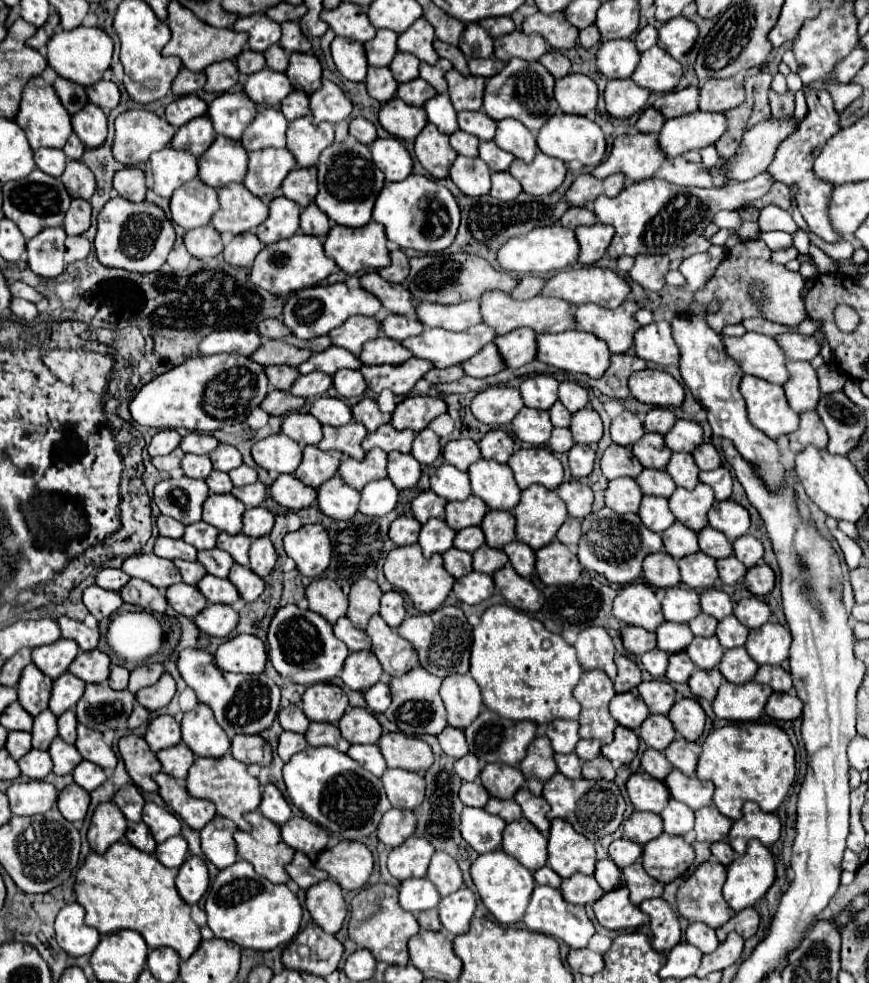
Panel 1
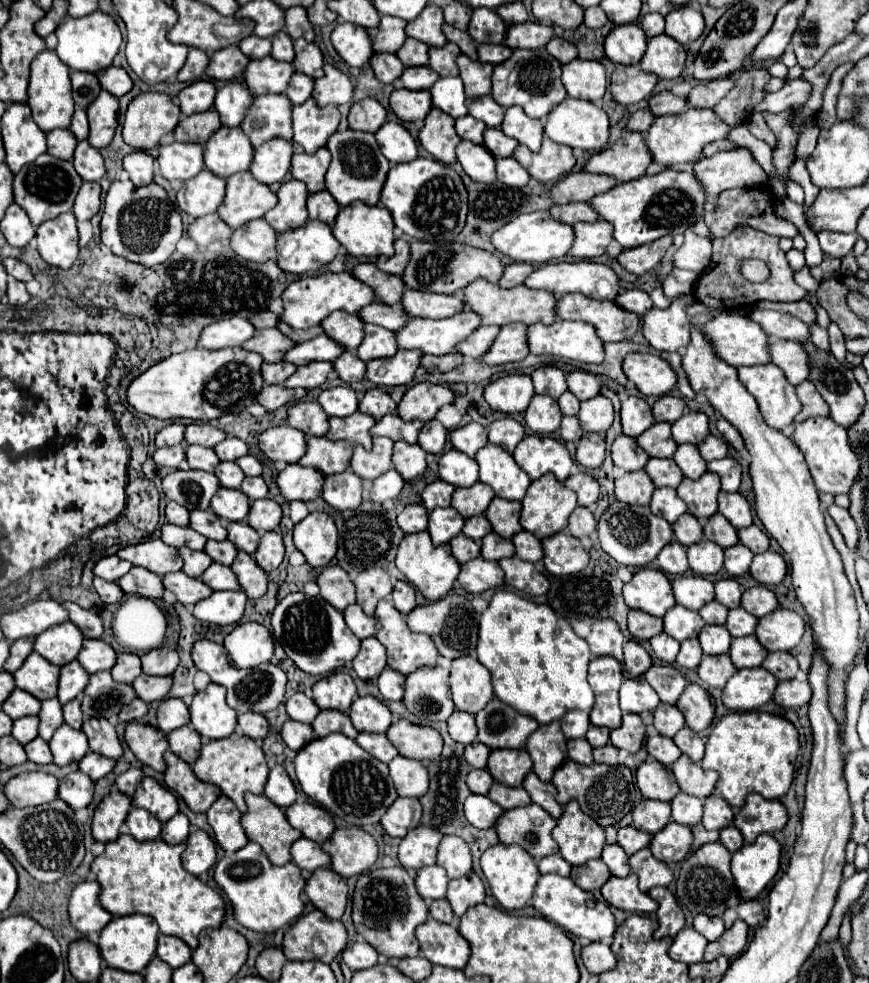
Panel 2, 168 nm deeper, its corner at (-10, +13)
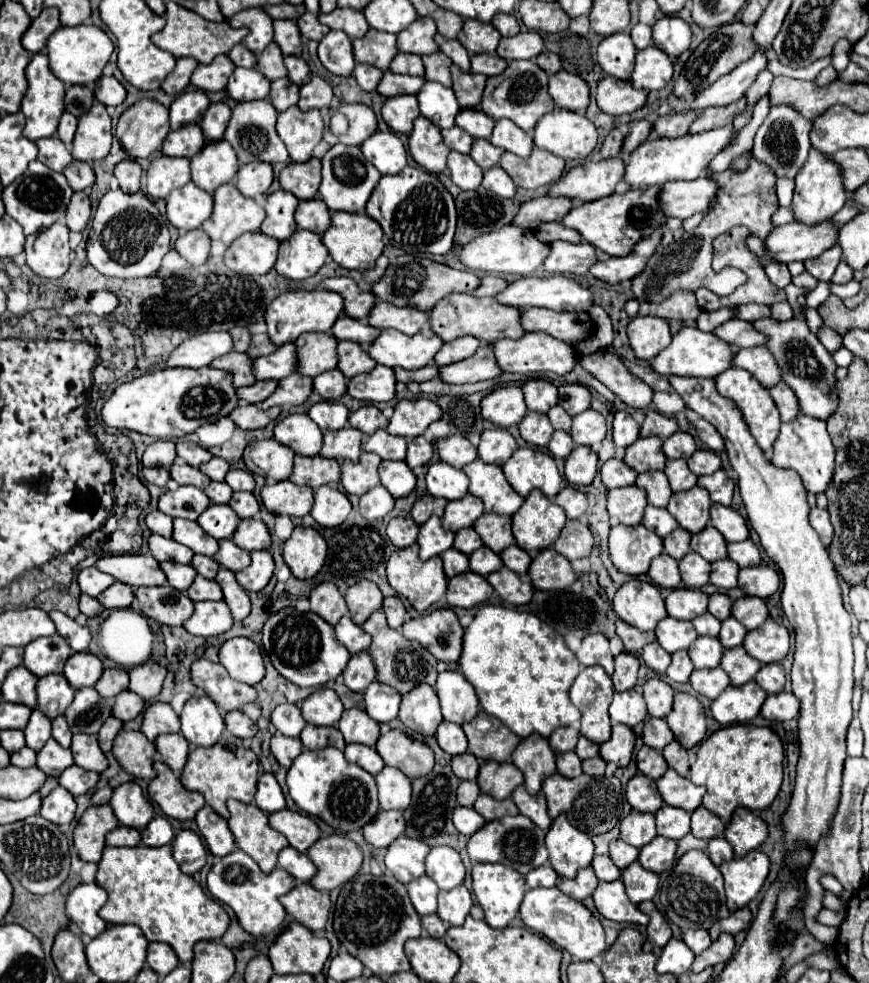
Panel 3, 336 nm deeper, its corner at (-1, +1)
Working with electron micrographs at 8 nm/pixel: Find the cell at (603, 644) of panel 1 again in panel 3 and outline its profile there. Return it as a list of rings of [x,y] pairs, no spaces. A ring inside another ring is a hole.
[[[589,634],[579,652],[577,652],[577,658],[583,666],[593,666],[593,664],[599,664],[605,668],[605,672],[611,676],[613,674],[613,654],[609,650],[609,640],[607,636],[603,634]]]

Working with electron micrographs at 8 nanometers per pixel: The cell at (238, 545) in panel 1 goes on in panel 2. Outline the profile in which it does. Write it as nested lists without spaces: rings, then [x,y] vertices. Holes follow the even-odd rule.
[[[228,522],[226,524],[226,530],[228,530],[228,540],[238,548],[238,550],[244,550],[248,552],[250,556],[254,556],[256,548],[258,548],[258,532],[248,526],[246,522]]]

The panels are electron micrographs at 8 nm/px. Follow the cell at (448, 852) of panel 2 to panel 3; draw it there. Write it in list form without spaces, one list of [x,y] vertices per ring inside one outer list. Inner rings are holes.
[[[431,848],[425,866],[427,876],[435,880],[439,890],[451,890],[463,884],[465,866],[461,862],[461,856],[453,848]]]

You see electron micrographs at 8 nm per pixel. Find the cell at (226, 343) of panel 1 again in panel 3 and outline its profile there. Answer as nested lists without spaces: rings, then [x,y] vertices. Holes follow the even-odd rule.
[[[203,332],[181,342],[167,360],[167,366],[201,368],[209,366],[215,358],[233,350],[229,332]]]

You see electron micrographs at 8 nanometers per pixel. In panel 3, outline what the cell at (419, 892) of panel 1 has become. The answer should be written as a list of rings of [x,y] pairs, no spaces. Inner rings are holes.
[[[421,876],[419,880],[413,880],[411,884],[407,884],[411,902],[415,906],[415,910],[419,912],[419,916],[423,914],[435,914],[437,912],[437,884],[429,878],[429,876]]]

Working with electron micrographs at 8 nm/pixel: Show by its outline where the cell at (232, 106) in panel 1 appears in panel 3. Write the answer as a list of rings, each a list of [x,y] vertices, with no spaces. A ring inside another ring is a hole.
[[[217,102],[217,104],[211,104],[207,108],[207,112],[203,114],[199,126],[201,126],[203,136],[207,140],[221,140],[225,130],[227,130],[229,120],[231,120],[231,108],[223,102]]]

